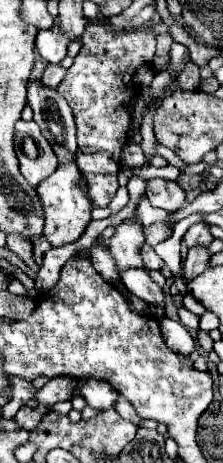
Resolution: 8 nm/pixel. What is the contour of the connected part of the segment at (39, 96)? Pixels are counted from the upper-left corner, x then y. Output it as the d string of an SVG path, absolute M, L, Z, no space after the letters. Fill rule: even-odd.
M39 82L29 84L27 100L33 108L35 122L39 124L47 142L51 144L59 164L75 164L77 140L73 112L69 104L59 96L57 90L43 88L43 84Z

